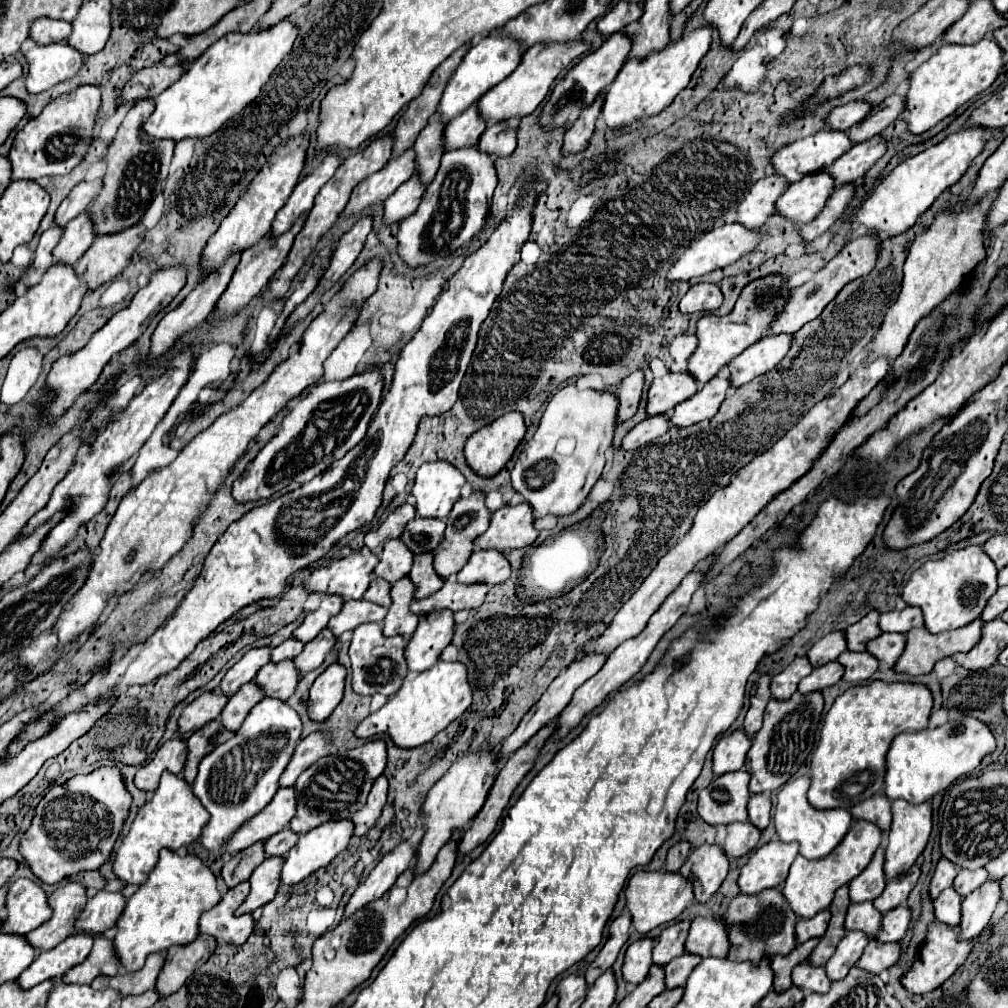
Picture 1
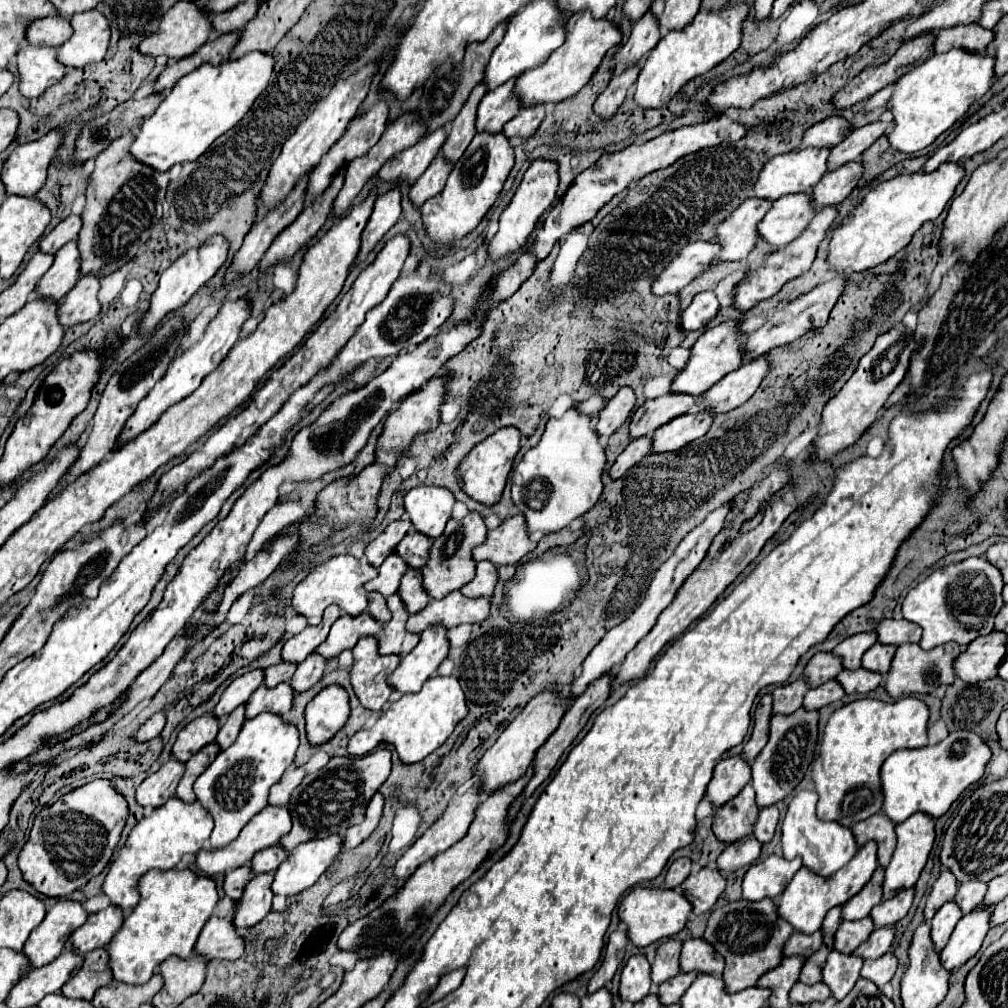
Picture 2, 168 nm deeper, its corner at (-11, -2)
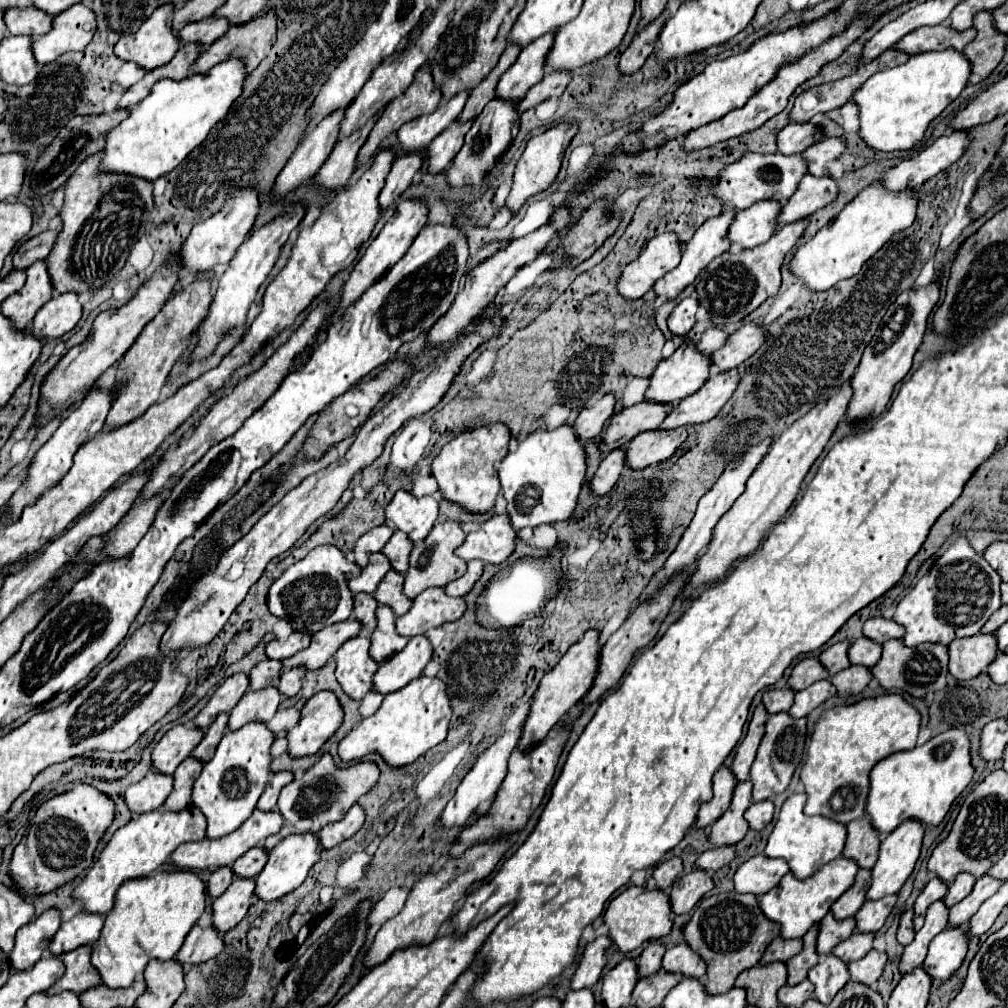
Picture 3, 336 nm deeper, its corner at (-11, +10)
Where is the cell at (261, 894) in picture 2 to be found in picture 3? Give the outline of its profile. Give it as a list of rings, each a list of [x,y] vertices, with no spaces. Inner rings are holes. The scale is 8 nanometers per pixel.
[[[235,878],[227,892],[213,902],[213,926],[219,932],[227,932],[237,926],[249,910],[251,898],[255,896],[253,878]]]

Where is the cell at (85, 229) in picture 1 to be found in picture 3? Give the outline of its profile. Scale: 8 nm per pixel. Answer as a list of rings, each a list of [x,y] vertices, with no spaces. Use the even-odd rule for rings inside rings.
[[[37,260],[27,268],[27,282],[25,286],[9,296],[1,304],[1,314],[9,316],[17,328],[27,328],[33,322],[37,310],[55,294],[53,280],[49,276],[47,260]]]

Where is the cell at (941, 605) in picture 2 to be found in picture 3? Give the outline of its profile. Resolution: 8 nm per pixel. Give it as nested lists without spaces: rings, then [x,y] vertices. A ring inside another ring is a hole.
[[[965,538],[955,540],[949,550],[937,558],[933,568],[915,584],[915,588],[897,604],[893,620],[907,628],[903,642],[919,646],[923,642],[949,644],[955,638],[973,636],[1001,606],[1001,576],[989,568]]]

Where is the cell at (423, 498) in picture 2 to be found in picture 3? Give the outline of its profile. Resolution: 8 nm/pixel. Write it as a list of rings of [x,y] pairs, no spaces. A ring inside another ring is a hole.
[[[399,490],[391,504],[385,508],[385,516],[389,522],[395,524],[395,528],[409,534],[413,542],[423,540],[439,514],[439,502],[433,496],[415,498],[407,490]]]

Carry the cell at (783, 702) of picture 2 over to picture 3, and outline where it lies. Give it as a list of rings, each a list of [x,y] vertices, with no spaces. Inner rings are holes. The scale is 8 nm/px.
[[[789,686],[769,688],[763,692],[763,704],[765,704],[769,714],[787,712],[793,706],[793,696],[795,696],[795,692],[791,692]]]

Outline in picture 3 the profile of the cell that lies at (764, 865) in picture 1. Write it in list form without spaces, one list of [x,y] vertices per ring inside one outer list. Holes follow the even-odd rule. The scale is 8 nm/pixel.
[[[757,854],[743,862],[735,872],[735,890],[745,894],[751,892],[761,896],[775,888],[779,880],[789,872],[789,864],[783,858],[769,858],[765,854]]]

